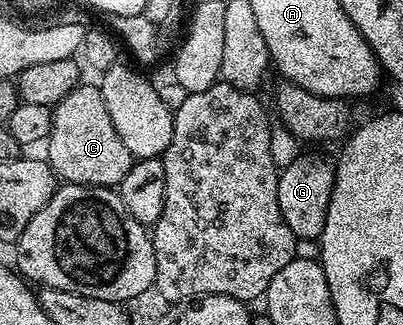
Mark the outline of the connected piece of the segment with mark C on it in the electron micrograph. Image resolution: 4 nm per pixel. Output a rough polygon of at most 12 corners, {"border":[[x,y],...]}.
{"border":[[95,82],[55,105],[45,159],[60,181],[114,189],[132,154]]}

